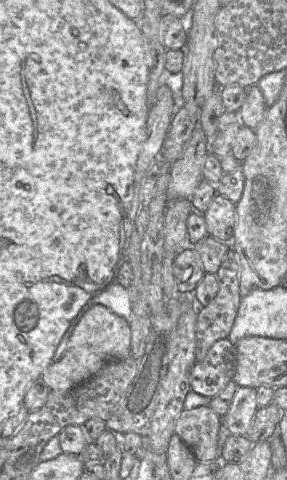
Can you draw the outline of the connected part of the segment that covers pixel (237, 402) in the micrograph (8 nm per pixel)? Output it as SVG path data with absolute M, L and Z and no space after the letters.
M239 386L227 414L221 419L231 434L247 436L257 409L257 390Z

